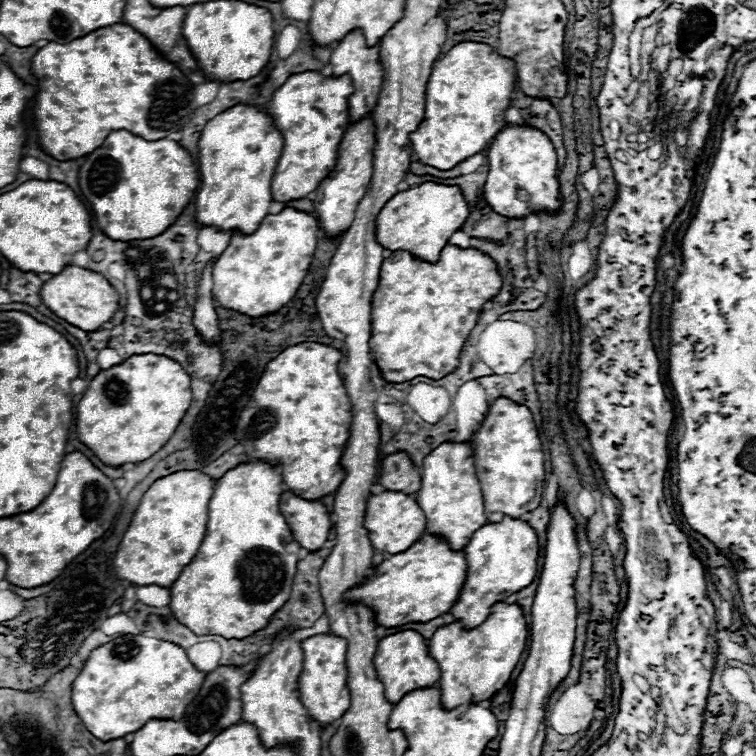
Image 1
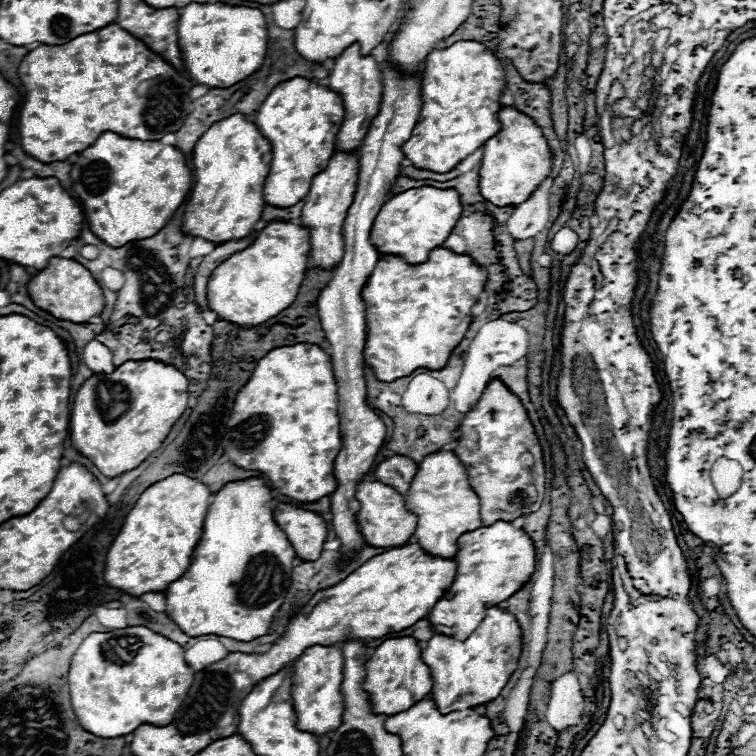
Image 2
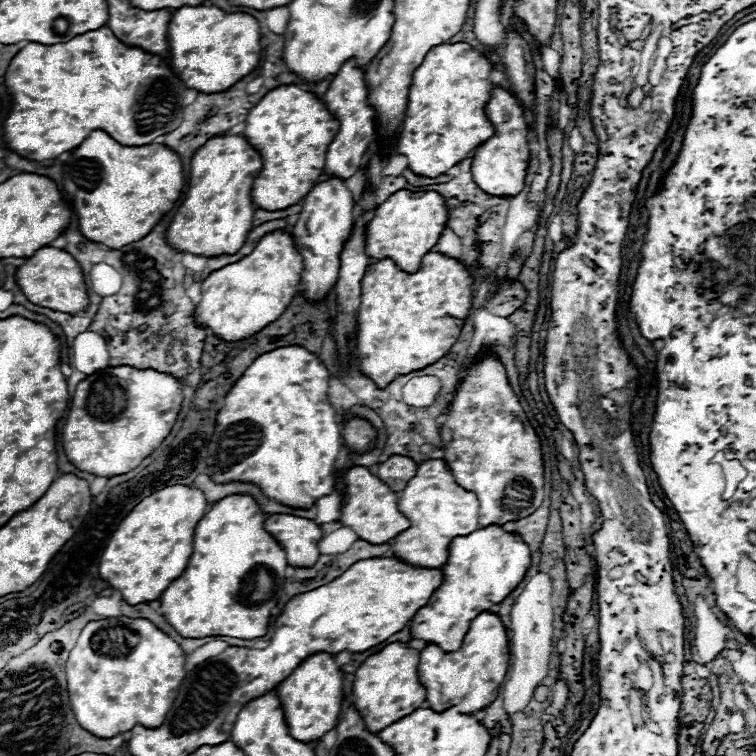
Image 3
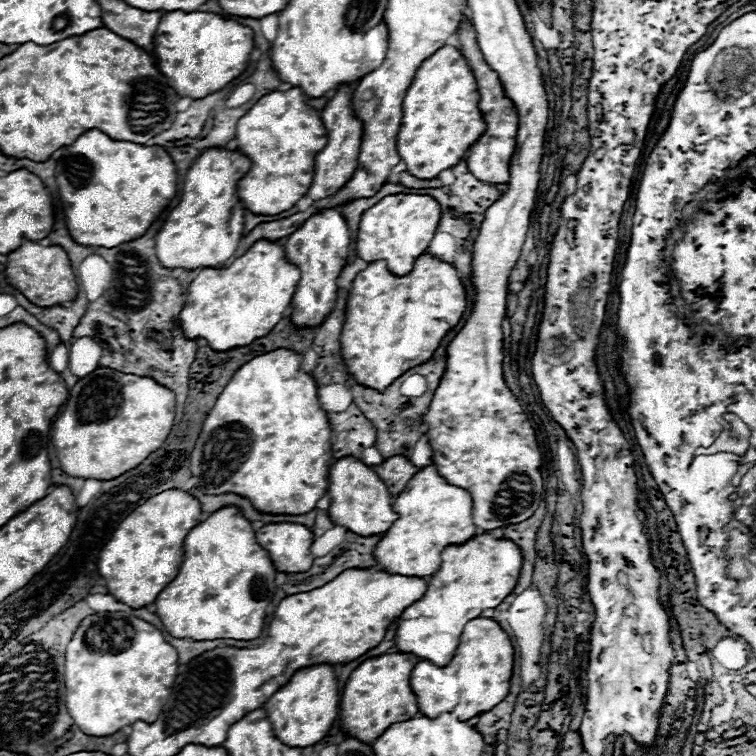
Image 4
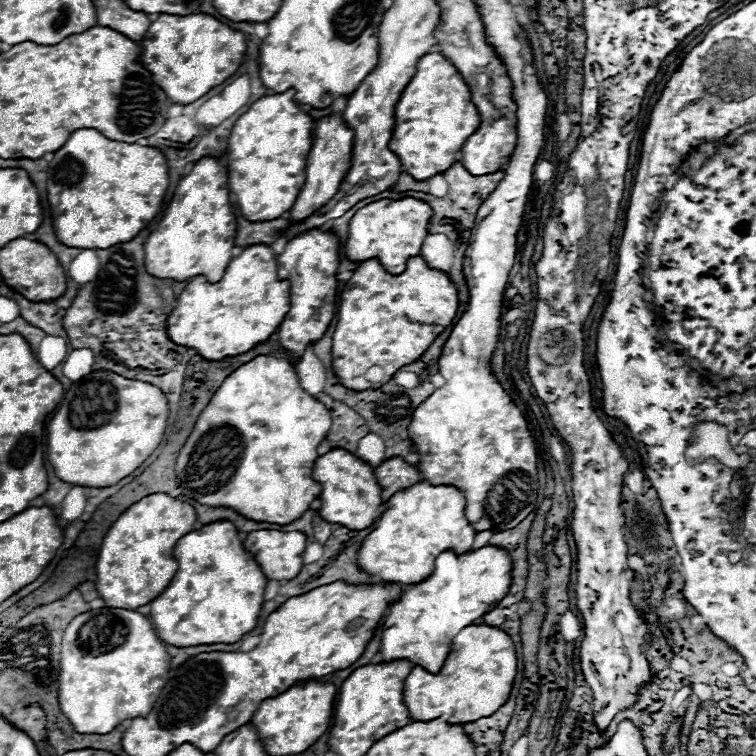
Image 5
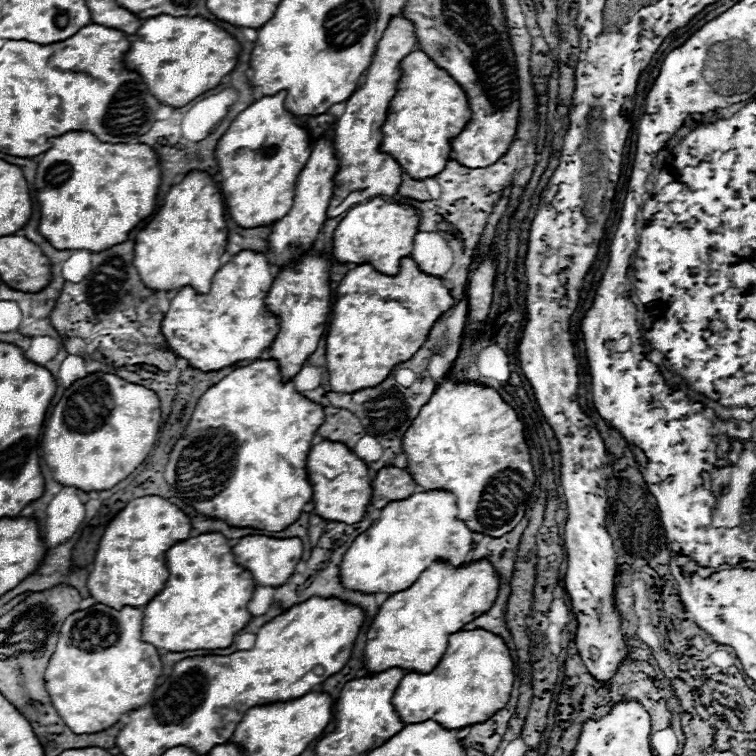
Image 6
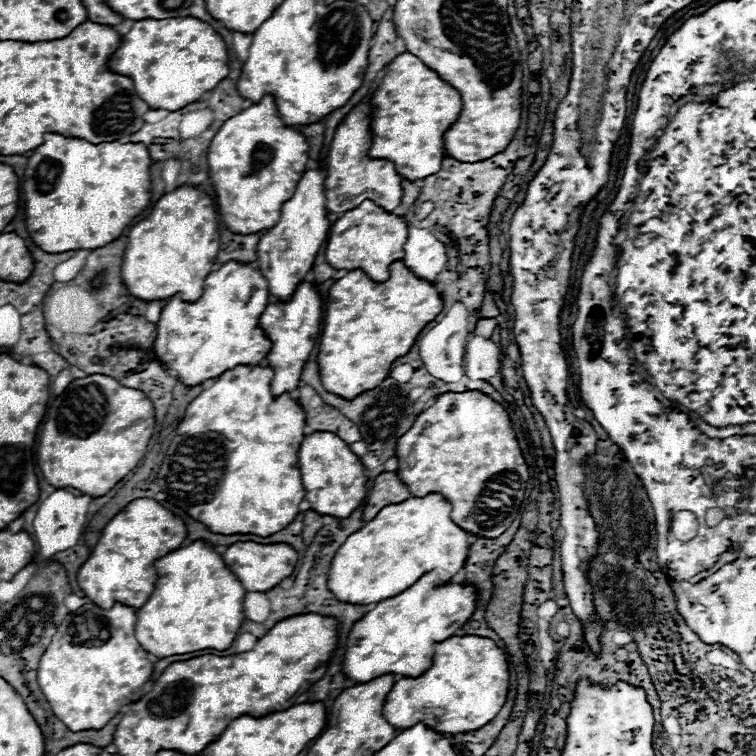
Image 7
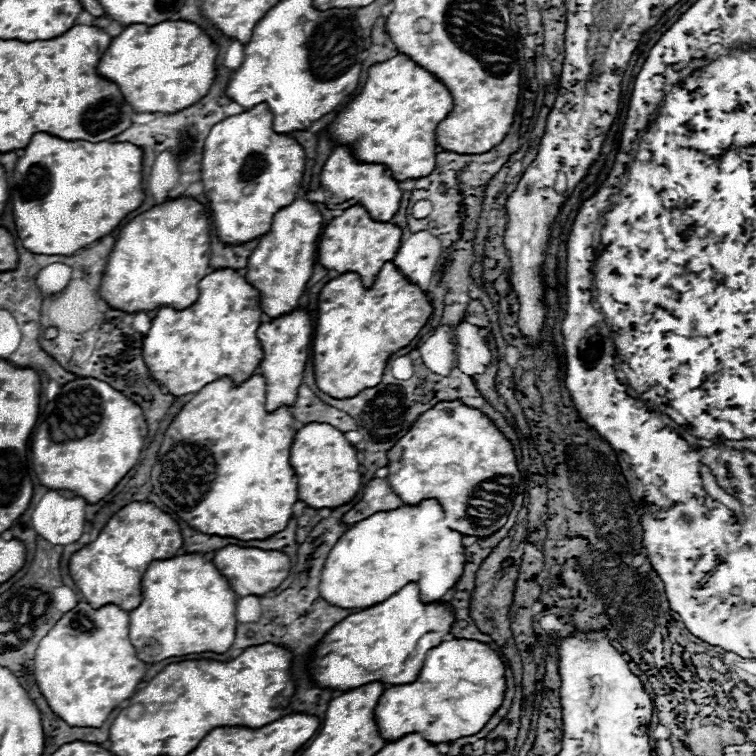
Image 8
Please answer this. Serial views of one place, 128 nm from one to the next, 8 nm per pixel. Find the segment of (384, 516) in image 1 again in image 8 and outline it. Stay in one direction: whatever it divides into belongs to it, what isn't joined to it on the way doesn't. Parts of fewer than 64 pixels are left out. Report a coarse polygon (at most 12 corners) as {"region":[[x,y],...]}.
{"region":[[330,424],[296,432],[298,500],[338,508],[362,486],[356,448]]}

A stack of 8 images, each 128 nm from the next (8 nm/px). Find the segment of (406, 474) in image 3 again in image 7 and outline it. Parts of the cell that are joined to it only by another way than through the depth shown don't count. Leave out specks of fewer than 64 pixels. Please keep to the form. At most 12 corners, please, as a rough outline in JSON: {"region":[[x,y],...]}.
{"region":[[396,476],[374,478],[364,504],[364,522],[384,506],[400,504],[412,494]]}

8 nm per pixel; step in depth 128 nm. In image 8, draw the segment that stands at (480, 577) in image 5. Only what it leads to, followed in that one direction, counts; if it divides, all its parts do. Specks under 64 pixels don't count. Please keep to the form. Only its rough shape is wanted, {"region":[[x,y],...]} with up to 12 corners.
{"region":[[418,584],[350,614],[316,646],[318,686],[414,682],[450,634]]}

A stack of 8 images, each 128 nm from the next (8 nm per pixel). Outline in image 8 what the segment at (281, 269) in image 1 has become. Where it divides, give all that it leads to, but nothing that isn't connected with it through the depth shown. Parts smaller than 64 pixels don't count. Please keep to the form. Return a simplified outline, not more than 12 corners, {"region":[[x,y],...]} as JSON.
{"region":[[232,268],[190,308],[162,306],[142,342],[174,396],[264,360],[260,292]]}

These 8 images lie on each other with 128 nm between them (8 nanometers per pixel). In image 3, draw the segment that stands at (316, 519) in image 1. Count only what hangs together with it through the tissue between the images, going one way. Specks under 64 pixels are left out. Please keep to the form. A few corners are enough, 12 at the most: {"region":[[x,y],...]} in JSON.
{"region":[[272,514],[264,526],[284,546],[290,566],[320,556],[324,532],[314,520]]}

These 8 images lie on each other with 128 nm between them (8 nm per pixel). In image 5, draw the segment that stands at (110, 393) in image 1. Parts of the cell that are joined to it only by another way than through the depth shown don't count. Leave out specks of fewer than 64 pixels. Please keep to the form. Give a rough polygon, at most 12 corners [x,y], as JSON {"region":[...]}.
{"region":[[108,370],[48,422],[60,480],[104,488],[162,442],[164,392]]}

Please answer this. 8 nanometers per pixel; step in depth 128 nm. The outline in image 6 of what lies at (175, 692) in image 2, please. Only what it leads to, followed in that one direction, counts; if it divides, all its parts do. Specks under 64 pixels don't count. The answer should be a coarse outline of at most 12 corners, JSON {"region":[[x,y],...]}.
{"region":[[144,612],[64,620],[44,678],[72,732],[152,698],[162,660]]}

